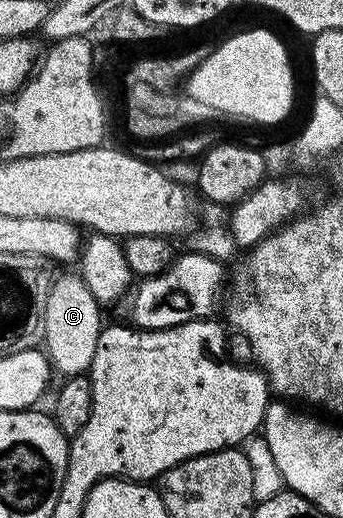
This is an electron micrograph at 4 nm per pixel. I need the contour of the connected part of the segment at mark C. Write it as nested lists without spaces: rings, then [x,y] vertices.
[[[76,273],[58,275],[48,294],[47,309],[44,310],[43,346],[52,367],[63,376],[84,375],[94,360],[99,334],[103,327],[101,305],[87,290],[80,275]]]

